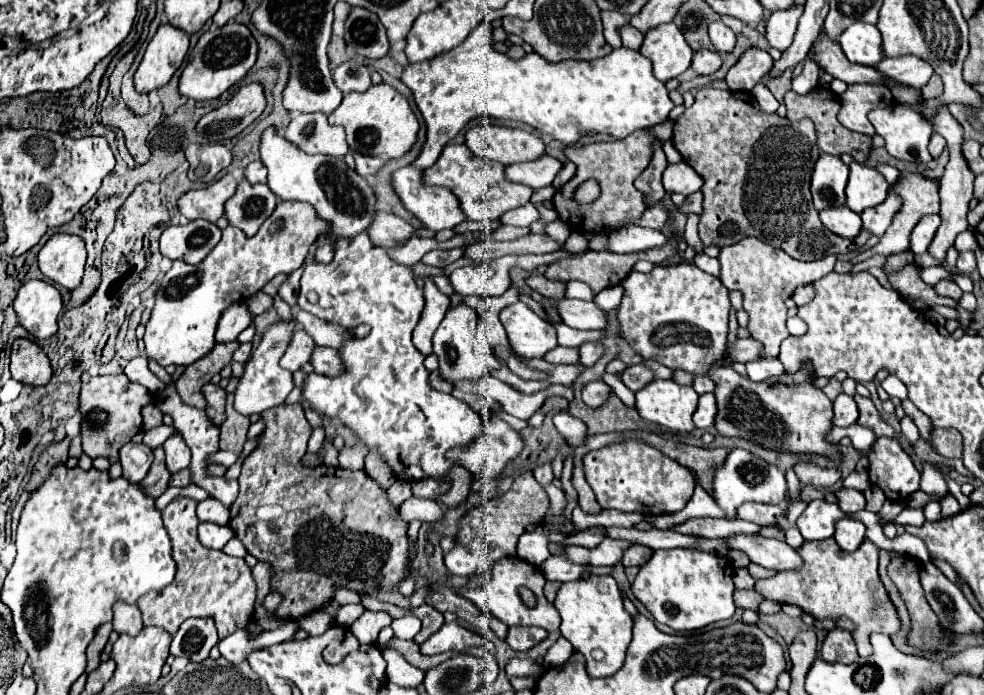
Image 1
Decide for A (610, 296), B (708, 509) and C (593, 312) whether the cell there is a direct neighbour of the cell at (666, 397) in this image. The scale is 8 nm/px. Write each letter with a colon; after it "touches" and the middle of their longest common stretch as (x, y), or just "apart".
A: apart
B: apart
C: apart

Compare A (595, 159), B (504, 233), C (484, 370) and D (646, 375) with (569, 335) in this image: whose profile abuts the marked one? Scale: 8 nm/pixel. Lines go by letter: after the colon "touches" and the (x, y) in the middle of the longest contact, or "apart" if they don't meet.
A: apart
B: apart
C: apart
D: apart

